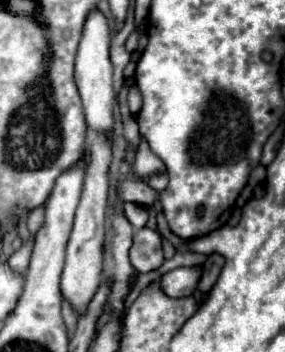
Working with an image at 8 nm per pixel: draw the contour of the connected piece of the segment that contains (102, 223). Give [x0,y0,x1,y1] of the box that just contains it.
[60,135,112,313]

